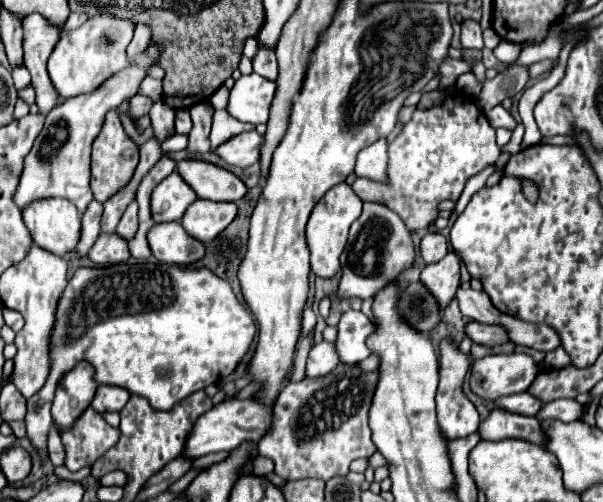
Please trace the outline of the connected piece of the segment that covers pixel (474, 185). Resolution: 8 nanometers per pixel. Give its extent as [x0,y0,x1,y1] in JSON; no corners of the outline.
[454,167,496,213]

